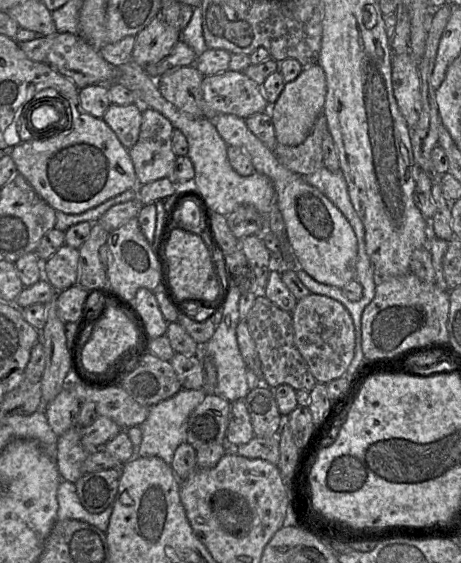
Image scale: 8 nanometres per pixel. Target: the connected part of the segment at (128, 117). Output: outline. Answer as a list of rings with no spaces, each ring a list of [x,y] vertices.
[[[111,103],[102,117],[127,149],[131,149],[138,140],[142,123],[142,110],[143,106],[140,103],[126,106]]]

